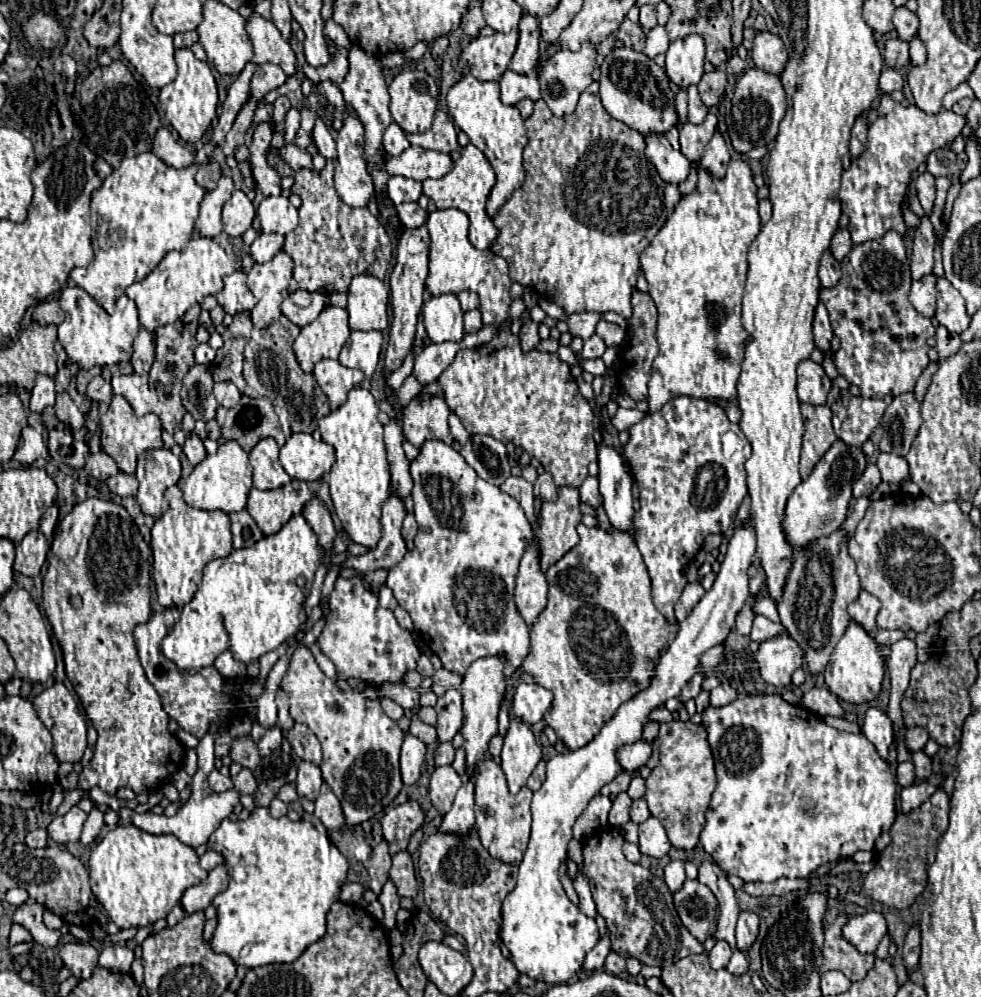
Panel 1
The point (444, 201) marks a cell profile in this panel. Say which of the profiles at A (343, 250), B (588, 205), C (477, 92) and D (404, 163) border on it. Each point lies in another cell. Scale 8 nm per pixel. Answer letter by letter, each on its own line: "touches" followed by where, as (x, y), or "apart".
A: apart
B: touches (496, 235)
C: touches (494, 174)
D: touches (441, 176)

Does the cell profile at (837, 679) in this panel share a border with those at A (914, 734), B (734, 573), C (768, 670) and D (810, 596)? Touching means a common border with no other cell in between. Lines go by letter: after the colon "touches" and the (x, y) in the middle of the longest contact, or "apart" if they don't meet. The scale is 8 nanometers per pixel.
A: apart
B: apart
C: apart
D: touches (834, 648)

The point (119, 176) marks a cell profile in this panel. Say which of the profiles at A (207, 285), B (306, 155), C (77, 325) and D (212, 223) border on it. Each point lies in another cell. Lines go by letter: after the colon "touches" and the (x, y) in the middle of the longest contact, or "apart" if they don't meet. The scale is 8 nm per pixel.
A: touches (158, 264)
B: apart
C: touches (96, 301)
D: touches (198, 211)

